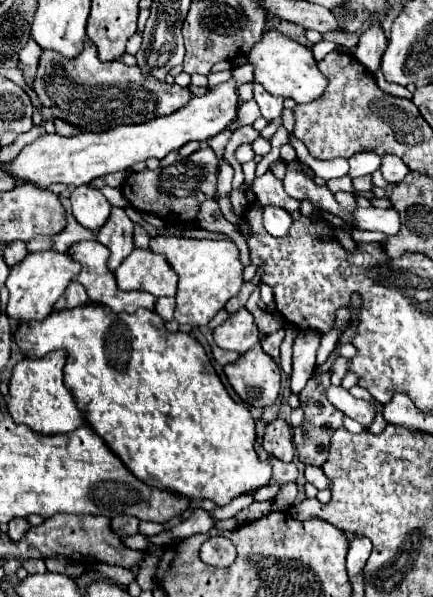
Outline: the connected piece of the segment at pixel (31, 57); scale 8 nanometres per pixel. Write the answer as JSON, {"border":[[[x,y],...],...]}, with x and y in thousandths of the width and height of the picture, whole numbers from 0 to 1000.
{"border":[[[65,69],[60,79],[46,85],[46,102],[55,106],[55,129],[60,129],[65,142],[74,142],[83,109],[88,109],[88,95],[92,95],[92,79],[83,75],[83,69]]]}

